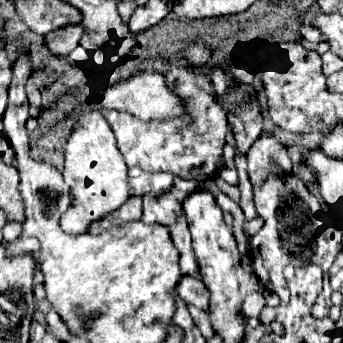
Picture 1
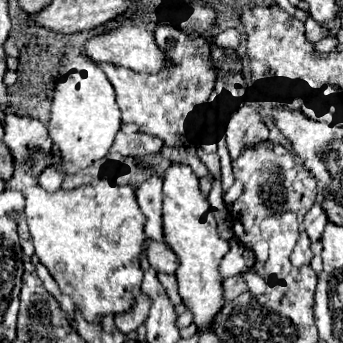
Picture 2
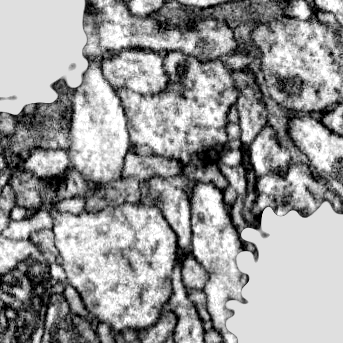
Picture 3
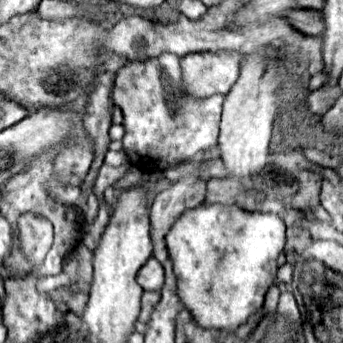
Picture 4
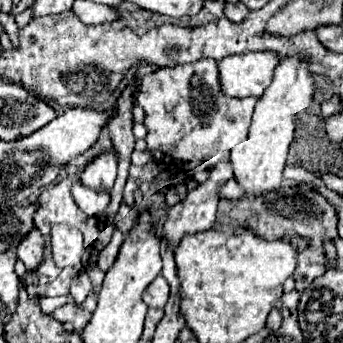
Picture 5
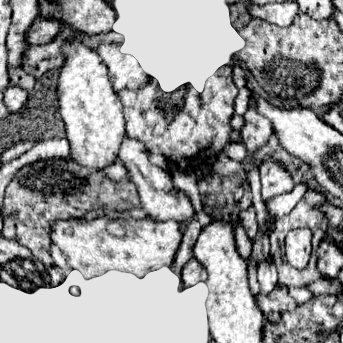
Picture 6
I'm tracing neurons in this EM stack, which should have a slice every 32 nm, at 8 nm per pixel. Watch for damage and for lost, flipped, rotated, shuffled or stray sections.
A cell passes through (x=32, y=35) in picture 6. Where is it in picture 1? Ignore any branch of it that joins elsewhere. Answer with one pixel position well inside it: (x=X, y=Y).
(x=64, y=41)

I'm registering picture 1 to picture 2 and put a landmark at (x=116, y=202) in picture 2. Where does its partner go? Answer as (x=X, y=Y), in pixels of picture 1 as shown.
(x=150, y=241)

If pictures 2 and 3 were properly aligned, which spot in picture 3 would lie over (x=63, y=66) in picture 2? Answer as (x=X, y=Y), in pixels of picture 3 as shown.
(x=83, y=91)

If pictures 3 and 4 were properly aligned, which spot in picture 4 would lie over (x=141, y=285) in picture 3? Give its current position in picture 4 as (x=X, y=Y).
(x=207, y=286)

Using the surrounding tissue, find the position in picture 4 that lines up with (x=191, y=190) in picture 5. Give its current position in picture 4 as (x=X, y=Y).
(x=182, y=173)

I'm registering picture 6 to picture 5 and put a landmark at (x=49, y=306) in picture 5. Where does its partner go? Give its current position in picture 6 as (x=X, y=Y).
(x=296, y=296)

